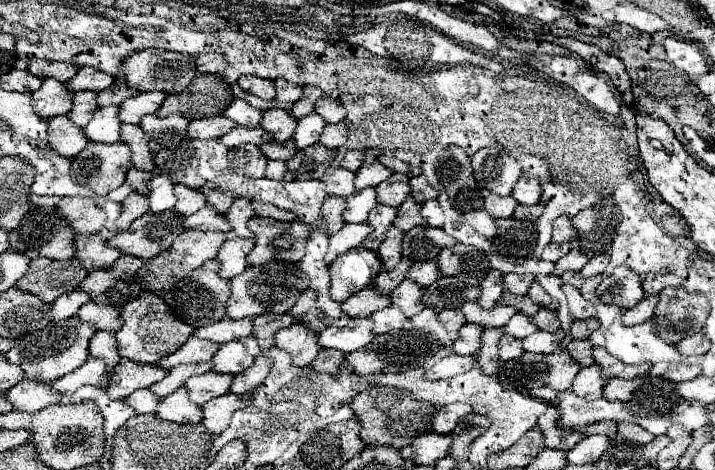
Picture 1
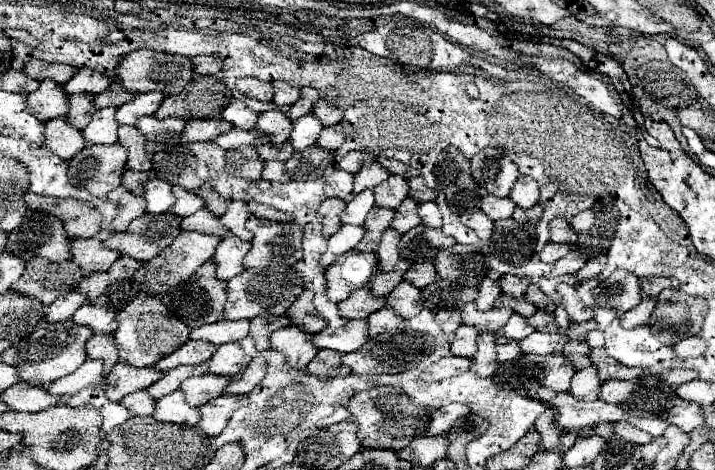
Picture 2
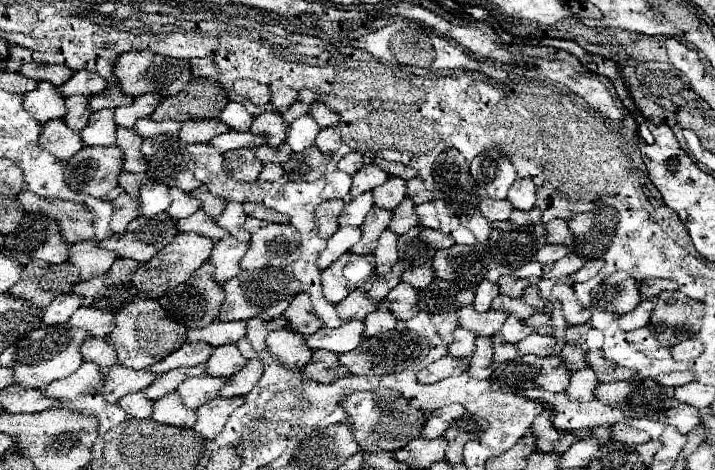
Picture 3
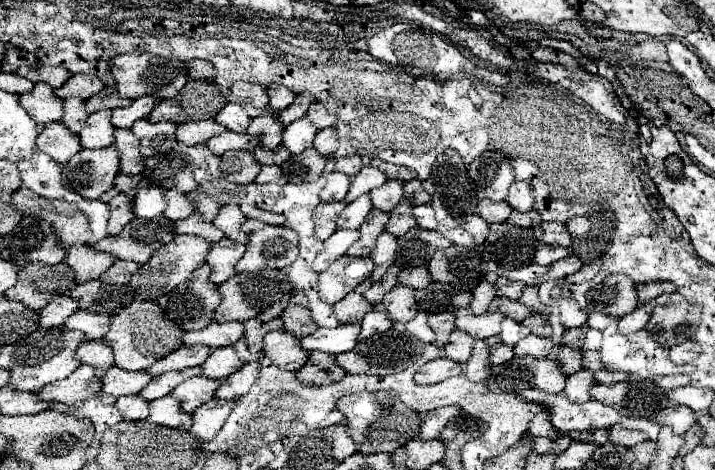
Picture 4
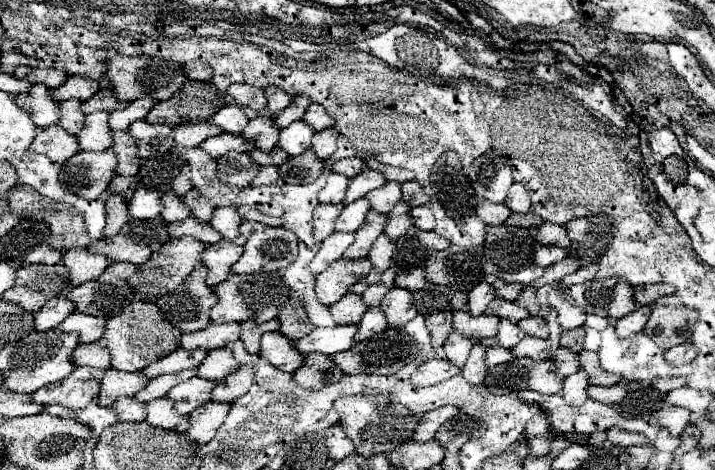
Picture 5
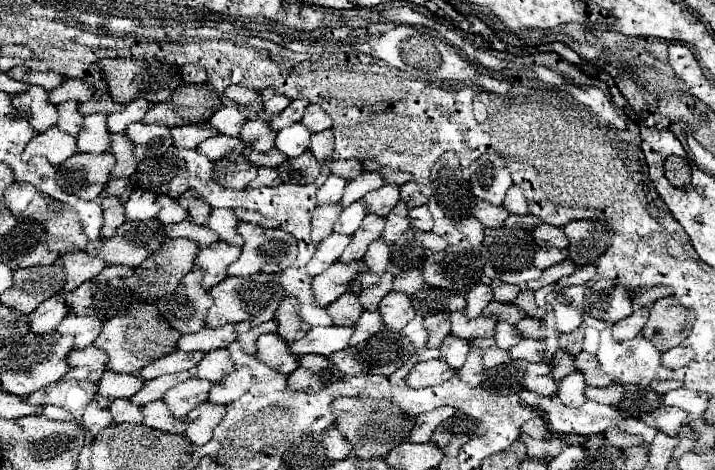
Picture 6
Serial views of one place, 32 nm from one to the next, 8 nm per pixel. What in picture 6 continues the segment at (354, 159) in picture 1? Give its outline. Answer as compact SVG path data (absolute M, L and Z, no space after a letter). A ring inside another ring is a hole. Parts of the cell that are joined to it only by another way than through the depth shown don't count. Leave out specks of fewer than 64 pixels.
M334 160L328 164L328 170L336 176L344 176L344 180L354 180L362 174L362 166L358 160Z

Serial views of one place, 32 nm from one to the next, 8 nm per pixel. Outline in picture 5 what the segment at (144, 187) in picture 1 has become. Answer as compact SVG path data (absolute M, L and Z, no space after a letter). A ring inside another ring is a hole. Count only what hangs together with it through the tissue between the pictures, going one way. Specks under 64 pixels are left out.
M124 176L112 178L112 182L110 182L110 186L108 186L108 192L120 194L124 200L130 200L132 194L134 194L134 190L136 190L134 178L124 178Z

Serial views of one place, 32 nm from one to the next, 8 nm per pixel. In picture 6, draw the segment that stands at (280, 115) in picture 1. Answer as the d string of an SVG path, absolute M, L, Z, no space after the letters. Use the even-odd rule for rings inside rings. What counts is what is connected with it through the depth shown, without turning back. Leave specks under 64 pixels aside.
M250 120L240 132L240 140L256 152L268 152L274 146L274 138L276 132L270 130L270 124L266 120Z

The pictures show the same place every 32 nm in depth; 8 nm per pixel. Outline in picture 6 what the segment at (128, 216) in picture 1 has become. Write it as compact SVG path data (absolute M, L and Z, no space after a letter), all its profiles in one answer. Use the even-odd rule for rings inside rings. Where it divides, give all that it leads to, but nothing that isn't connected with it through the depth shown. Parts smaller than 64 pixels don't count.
M108 196L102 200L102 210L104 210L104 224L102 224L102 238L110 238L116 228L124 224L124 206L120 204L118 198Z

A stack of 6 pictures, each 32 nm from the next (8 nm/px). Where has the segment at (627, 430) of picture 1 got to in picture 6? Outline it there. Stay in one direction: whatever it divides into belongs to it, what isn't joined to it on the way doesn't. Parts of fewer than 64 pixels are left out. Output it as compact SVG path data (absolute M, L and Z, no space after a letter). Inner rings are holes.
M608 430L604 434L606 442L614 448L630 448L630 446L642 446L644 440L640 436L632 436L632 434L624 434L624 432L618 432L618 430Z

